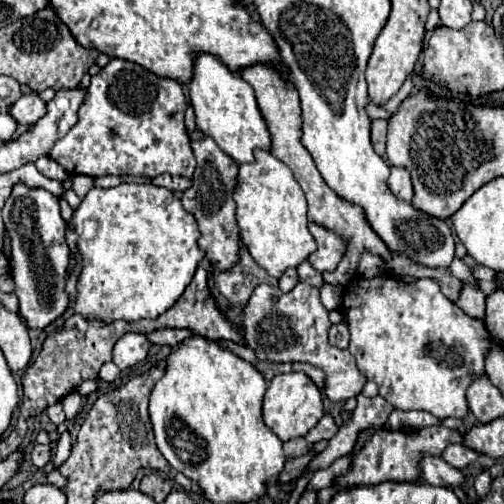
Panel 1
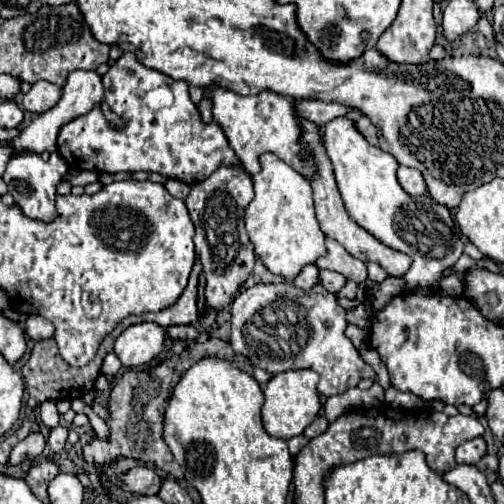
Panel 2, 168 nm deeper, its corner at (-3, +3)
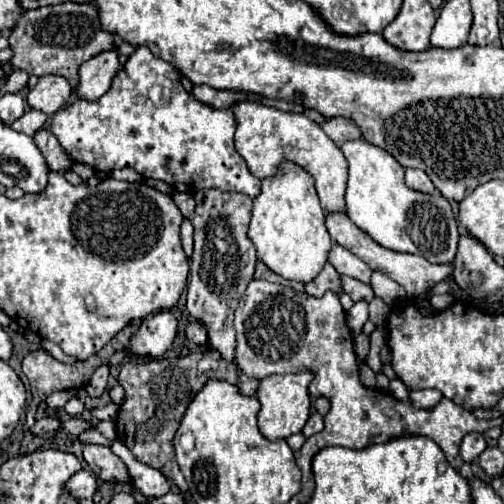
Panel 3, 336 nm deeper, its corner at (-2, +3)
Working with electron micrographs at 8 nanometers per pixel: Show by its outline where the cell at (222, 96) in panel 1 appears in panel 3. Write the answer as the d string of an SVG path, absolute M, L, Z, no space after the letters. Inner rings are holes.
M239 100L231 106L235 116L235 148L247 162L249 170L257 178L267 178L277 172L283 160L295 162L315 178L315 188L323 210L335 212L345 210L343 190L347 182L347 162L335 142L327 138L323 128L303 114L281 112L277 108L265 106L257 100Z

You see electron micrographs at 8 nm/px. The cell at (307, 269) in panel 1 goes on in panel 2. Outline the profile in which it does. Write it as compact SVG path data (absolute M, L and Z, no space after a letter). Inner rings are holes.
M322 270L320 272L320 284L328 290L328 292L334 292L334 294L338 294L342 288L344 288L344 284L346 284L346 278L342 276L342 274L338 274L338 272L330 272L330 270Z

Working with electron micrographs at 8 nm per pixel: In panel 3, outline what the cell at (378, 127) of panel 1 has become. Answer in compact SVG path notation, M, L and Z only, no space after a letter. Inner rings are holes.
M331 118L329 122L321 124L321 128L325 130L325 134L339 146L345 140L355 140L355 138L363 138L359 126L349 120L349 118Z

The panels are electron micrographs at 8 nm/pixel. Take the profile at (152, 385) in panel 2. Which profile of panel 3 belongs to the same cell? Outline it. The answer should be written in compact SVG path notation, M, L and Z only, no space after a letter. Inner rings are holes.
M195 352L187 356L179 356L175 360L149 360L149 362L127 362L121 366L119 372L119 384L125 390L125 400L119 406L117 414L117 434L125 442L125 446L133 452L133 456L165 474L171 482L175 482L183 492L187 490L185 478L175 462L175 452L171 446L171 438L183 418L183 410L187 408L187 402L199 392L199 386L207 382L207 378L227 378L227 382L235 382L243 394L253 396L257 392L259 380L245 376L241 370L237 370L235 364L227 360L219 360L219 368L207 370L199 374L199 362L205 358L205 354Z

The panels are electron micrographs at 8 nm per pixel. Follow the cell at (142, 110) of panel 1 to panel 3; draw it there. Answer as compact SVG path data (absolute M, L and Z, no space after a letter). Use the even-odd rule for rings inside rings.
M137 46L135 52L129 56L125 66L115 74L111 88L103 94L97 102L83 102L75 100L67 108L61 108L53 122L51 132L57 136L63 150L69 154L73 162L97 166L97 170L109 172L115 168L133 168L141 176L163 180L179 192L193 194L201 188L219 188L225 192L243 192L255 198L261 190L261 180L255 178L241 154L235 150L233 134L235 134L235 120L231 118L231 110L213 110L203 102L195 100L183 86L181 76L175 66L169 62L153 56L147 46ZM153 84L163 84L171 88L169 104L155 108L147 96L147 88Z

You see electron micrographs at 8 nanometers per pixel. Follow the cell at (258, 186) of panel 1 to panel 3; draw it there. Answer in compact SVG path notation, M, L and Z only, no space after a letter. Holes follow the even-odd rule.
M281 162L275 176L263 178L261 194L253 202L247 236L257 248L257 258L275 274L303 284L311 282L327 262L331 248L325 212L315 194L311 174L293 162Z

